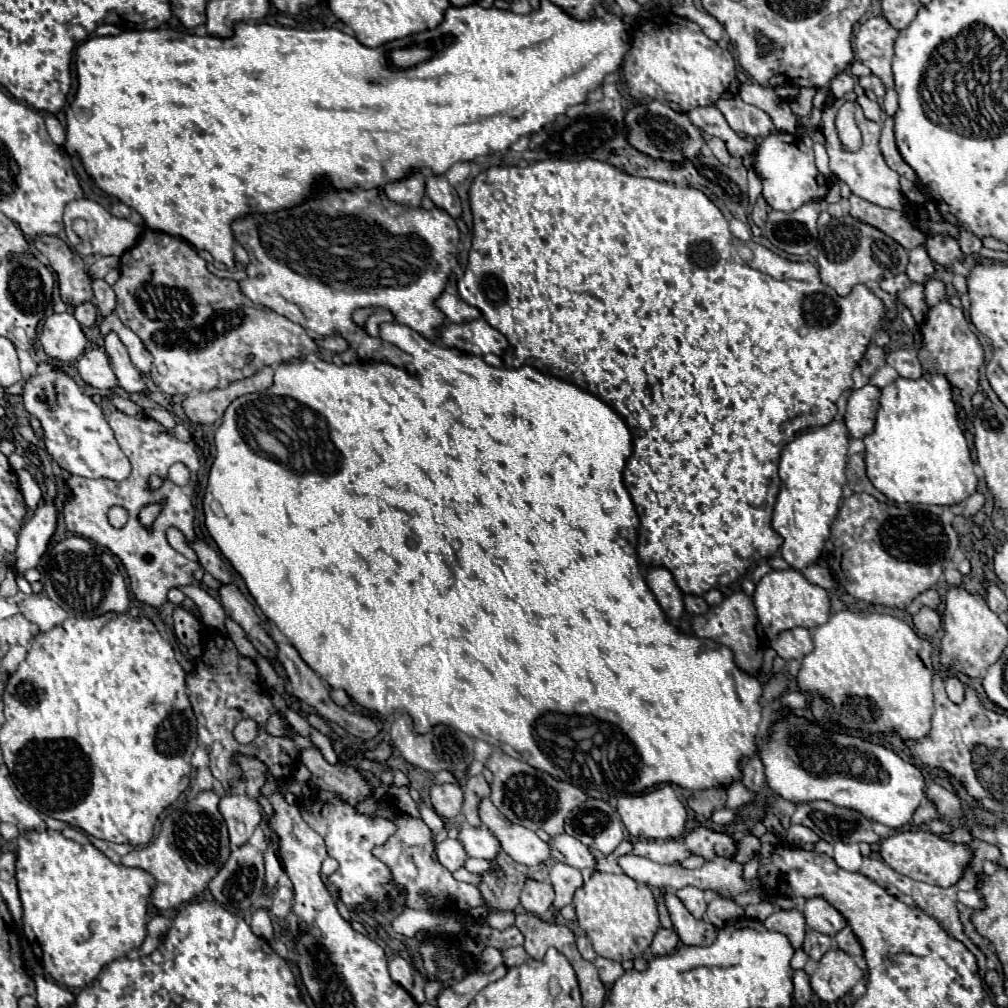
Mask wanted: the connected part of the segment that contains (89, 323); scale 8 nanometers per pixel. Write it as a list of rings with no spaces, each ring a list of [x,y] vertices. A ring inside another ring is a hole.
[[[84,303],[84,305],[78,305],[74,309],[74,317],[76,321],[82,325],[82,327],[96,327],[96,321],[98,321],[98,313],[96,313],[96,307],[92,303]]]

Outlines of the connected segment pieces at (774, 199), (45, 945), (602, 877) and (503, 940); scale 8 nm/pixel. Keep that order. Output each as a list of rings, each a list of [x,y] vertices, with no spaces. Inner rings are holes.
[[[774,133],[766,137],[758,147],[754,167],[762,177],[764,199],[776,211],[794,211],[804,203],[818,201],[826,195],[830,185],[830,181],[822,177],[814,165],[814,151],[794,133]]]
[[[52,829],[44,833],[26,831],[16,843],[16,881],[24,907],[22,931],[36,959],[56,983],[82,989],[88,981],[96,979],[104,965],[142,945],[146,937],[148,897],[155,886],[154,877],[148,871],[116,865],[94,845],[80,845]]]
[[[594,871],[592,877],[574,893],[574,909],[578,925],[586,931],[594,951],[612,961],[626,961],[644,955],[654,933],[660,929],[652,891],[628,875]]]
[[[508,927],[504,931],[492,929],[492,943],[486,943],[486,945],[502,951],[502,947],[518,947],[522,943],[524,943],[524,935],[516,927]]]

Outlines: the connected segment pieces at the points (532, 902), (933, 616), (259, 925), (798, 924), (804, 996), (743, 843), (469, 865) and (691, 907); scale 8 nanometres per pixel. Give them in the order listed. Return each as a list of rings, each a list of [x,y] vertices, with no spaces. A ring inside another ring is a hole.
[[[528,879],[522,895],[520,895],[520,905],[532,913],[532,915],[544,915],[550,911],[554,901],[554,889],[550,883],[538,883],[534,879]]]
[[[922,607],[916,615],[914,615],[914,625],[918,629],[918,633],[926,635],[926,637],[932,637],[940,627],[942,627],[942,619],[938,615],[936,609],[930,609],[930,607]]]
[[[260,907],[260,909],[254,911],[250,927],[252,927],[252,933],[256,933],[258,937],[264,937],[266,941],[270,941],[274,937],[274,927],[272,927],[268,909],[264,909],[264,907]]]
[[[774,911],[768,919],[762,921],[762,925],[768,931],[784,933],[794,949],[802,947],[804,933],[806,933],[806,921],[800,911]]]
[[[796,971],[792,981],[794,981],[794,1001],[800,1003],[800,1005],[806,1005],[810,1001],[810,997],[812,997],[808,975],[804,971]]]
[[[752,835],[744,836],[738,841],[738,851],[734,855],[734,859],[738,863],[748,863],[752,859],[752,855],[756,855],[760,849],[760,839],[752,837]]]
[[[466,859],[464,867],[466,867],[468,871],[472,871],[472,873],[478,873],[478,875],[480,875],[480,873],[488,871],[488,869],[492,867],[492,863],[486,861],[486,859]]]
[[[684,887],[678,889],[676,895],[682,899],[684,907],[696,917],[696,919],[704,919],[706,915],[706,901],[704,901],[704,893],[696,887]]]

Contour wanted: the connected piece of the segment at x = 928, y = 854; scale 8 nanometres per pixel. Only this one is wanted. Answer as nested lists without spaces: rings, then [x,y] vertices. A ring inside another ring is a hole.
[[[914,829],[914,831],[898,833],[894,837],[884,839],[880,845],[880,855],[894,871],[898,871],[910,879],[924,881],[930,885],[940,885],[940,887],[954,885],[962,877],[962,871],[972,857],[966,843],[958,843],[958,845],[948,843],[948,841],[942,841],[934,833],[924,831],[924,829]]]

